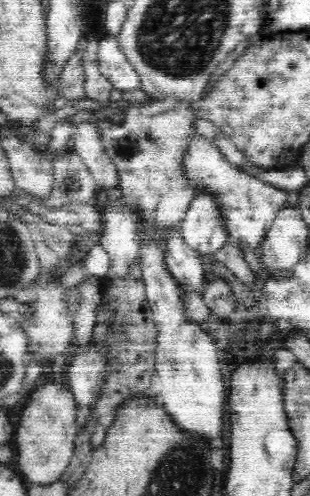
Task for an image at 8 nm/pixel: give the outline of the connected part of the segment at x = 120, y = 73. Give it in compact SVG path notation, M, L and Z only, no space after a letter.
M116 36L101 38L97 60L100 74L106 77L115 89L122 92L140 89L139 74L130 65Z

